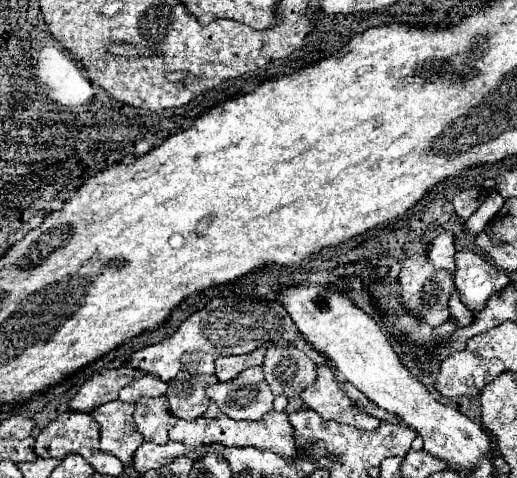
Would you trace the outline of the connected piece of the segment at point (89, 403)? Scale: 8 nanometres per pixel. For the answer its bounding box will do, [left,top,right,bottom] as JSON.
[70,370,130,412]

